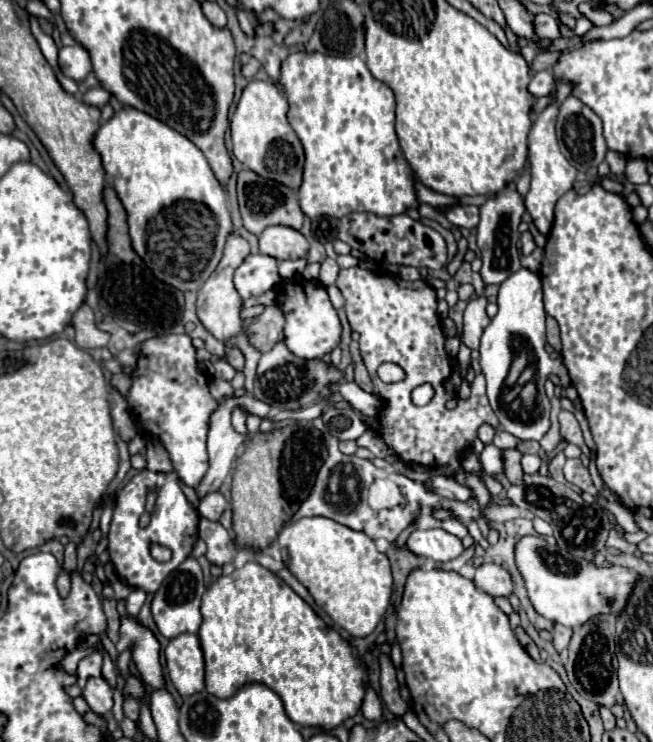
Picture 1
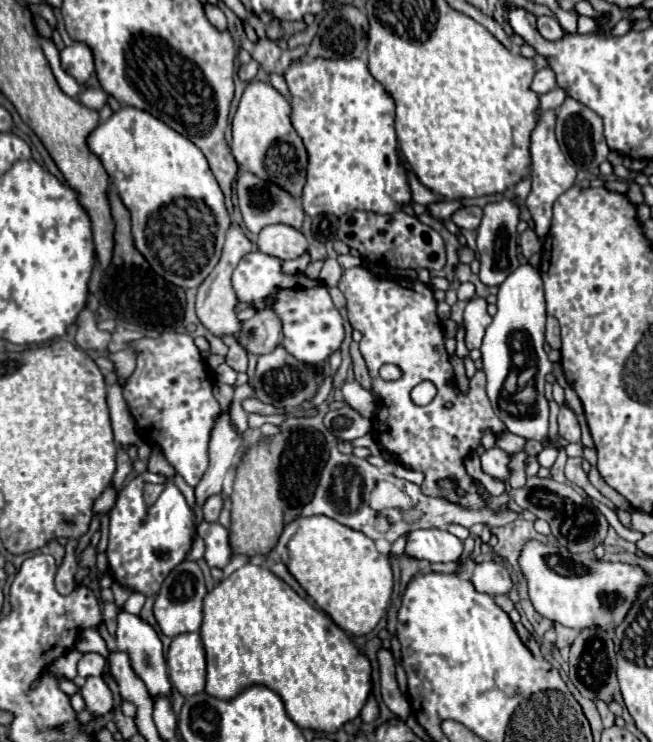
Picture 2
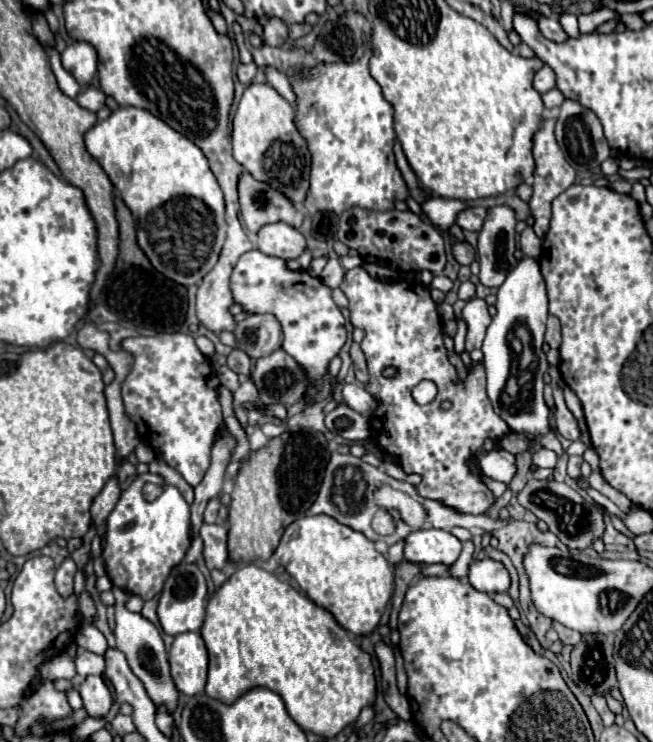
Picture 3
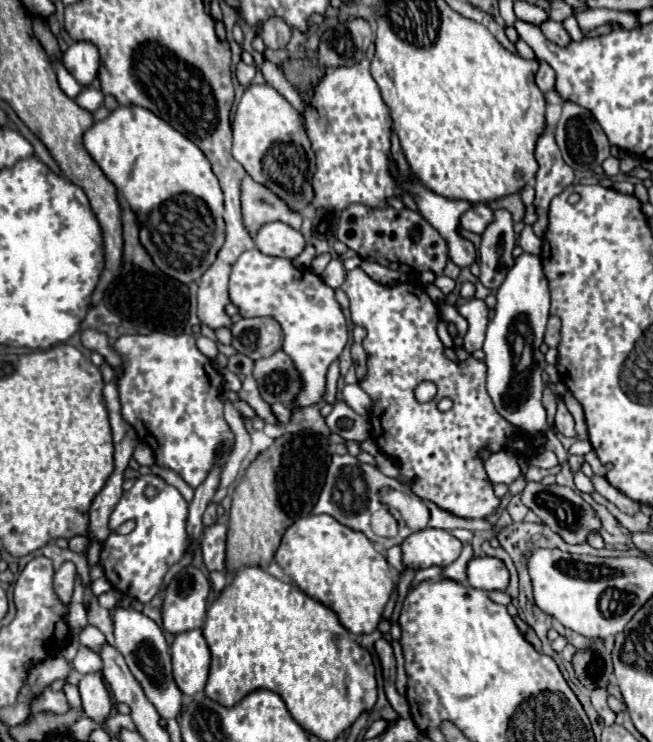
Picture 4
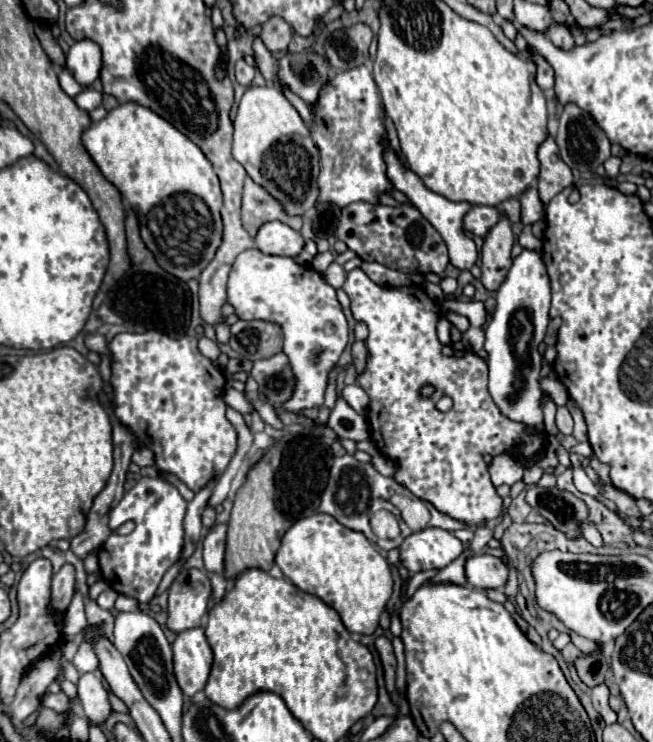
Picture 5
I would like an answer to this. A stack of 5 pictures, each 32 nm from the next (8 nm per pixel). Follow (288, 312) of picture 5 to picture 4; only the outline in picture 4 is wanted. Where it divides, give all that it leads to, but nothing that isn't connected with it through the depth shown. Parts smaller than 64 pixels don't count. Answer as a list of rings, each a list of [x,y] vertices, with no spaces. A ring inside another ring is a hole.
[[[252,248],[238,256],[232,266],[230,302],[238,308],[242,318],[270,316],[284,330],[284,352],[292,358],[300,374],[300,392],[290,408],[306,408],[320,404],[326,390],[326,372],[342,354],[348,342],[346,318],[334,298],[334,290],[310,268],[296,268],[290,258],[266,256]]]

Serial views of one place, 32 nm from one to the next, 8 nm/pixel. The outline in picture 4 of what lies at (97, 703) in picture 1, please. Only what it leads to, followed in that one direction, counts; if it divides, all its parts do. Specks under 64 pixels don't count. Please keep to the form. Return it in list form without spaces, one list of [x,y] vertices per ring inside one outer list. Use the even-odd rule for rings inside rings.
[[[98,674],[82,676],[78,688],[80,688],[84,714],[92,718],[94,722],[104,722],[112,710],[112,702],[110,702],[110,694],[104,686],[102,676]]]

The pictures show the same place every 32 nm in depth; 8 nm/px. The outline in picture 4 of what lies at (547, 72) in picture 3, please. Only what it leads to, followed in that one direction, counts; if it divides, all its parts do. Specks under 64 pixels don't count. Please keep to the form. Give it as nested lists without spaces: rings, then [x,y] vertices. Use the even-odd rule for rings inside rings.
[[[538,60],[540,68],[536,72],[536,84],[542,92],[550,92],[554,88],[554,72],[548,64],[544,64],[544,60]]]

